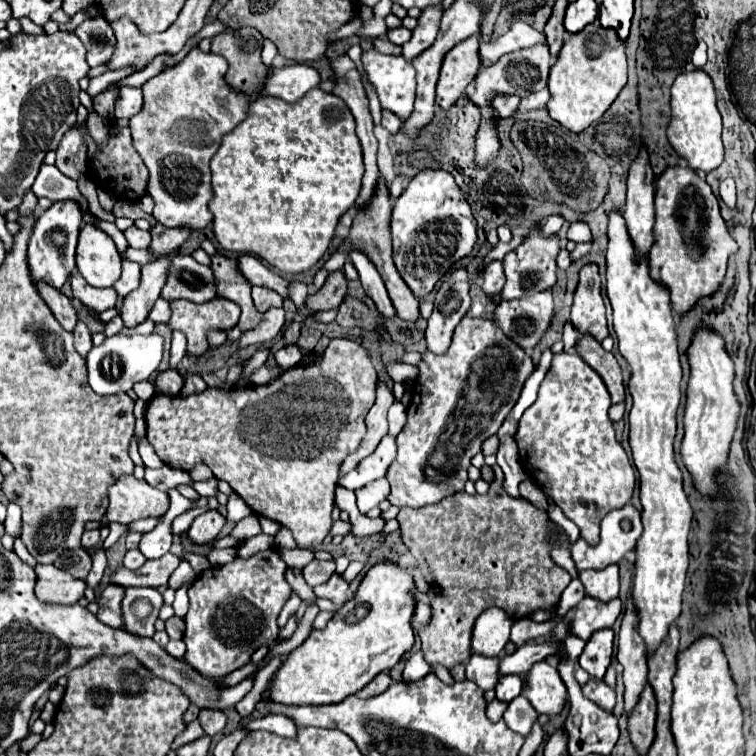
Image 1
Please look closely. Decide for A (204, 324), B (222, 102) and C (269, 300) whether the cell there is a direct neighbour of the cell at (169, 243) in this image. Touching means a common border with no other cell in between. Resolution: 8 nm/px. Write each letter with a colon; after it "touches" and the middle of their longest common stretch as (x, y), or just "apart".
A: apart
B: touches (174, 227)
C: apart

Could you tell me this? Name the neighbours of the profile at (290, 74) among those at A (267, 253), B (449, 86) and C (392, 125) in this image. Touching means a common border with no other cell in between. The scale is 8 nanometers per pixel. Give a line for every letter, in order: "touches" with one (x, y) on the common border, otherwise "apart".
A: touches (286, 100)
B: apart
C: apart

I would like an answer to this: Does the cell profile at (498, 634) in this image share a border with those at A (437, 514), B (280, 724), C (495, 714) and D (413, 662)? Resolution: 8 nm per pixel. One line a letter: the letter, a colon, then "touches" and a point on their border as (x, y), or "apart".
A: touches (481, 614)
B: apart
C: apart
D: apart

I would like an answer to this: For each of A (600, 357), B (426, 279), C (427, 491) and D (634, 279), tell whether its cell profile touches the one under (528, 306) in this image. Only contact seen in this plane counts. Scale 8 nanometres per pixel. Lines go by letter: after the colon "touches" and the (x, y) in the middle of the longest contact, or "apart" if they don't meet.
A: apart
B: apart
C: touches (508, 336)
D: apart

